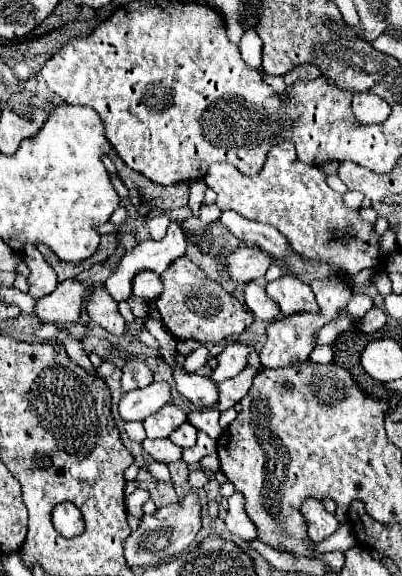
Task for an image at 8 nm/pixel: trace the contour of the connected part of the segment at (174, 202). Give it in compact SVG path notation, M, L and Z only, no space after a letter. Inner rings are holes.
M110 151L108 157L114 161L118 177L128 189L128 199L132 205L136 205L140 215L148 215L150 209L158 211L172 211L188 205L188 181L180 181L176 185L156 185L148 181L144 175L128 169L124 161L116 155L116 151Z

